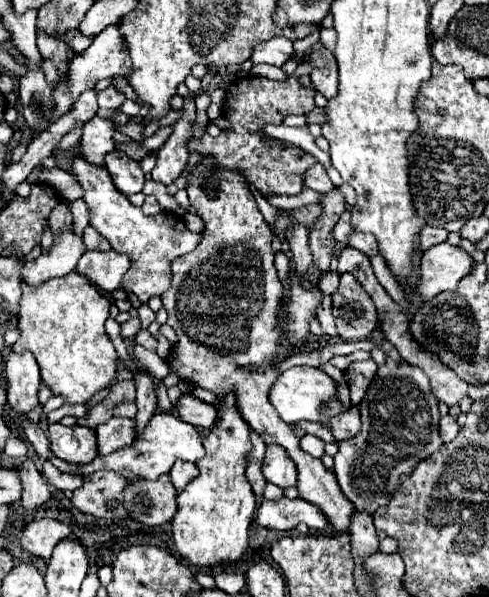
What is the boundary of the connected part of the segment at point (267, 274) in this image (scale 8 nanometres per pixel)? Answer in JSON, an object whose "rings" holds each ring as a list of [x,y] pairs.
{"rings":[[[202,159],[200,165],[192,171],[186,191],[188,191],[192,207],[196,209],[196,215],[204,221],[204,231],[202,231],[202,241],[192,253],[182,255],[172,261],[172,285],[162,295],[164,309],[168,311],[168,325],[178,335],[176,345],[172,347],[168,355],[168,367],[182,381],[188,381],[194,387],[212,391],[218,399],[226,395],[234,395],[244,421],[254,431],[258,431],[258,435],[266,443],[284,445],[284,449],[290,453],[290,459],[298,467],[296,487],[298,487],[300,497],[310,501],[312,505],[318,505],[326,513],[326,517],[330,519],[336,531],[348,531],[350,513],[354,511],[354,505],[344,497],[336,477],[322,465],[322,461],[314,459],[312,455],[300,449],[298,445],[300,441],[298,437],[294,437],[292,425],[284,423],[278,417],[278,413],[274,413],[268,401],[270,385],[278,377],[274,361],[276,361],[276,351],[282,339],[280,311],[284,303],[284,287],[274,269],[270,227],[264,221],[250,187],[244,183],[244,177],[238,171],[222,169],[220,165],[214,165],[214,161]]]}

